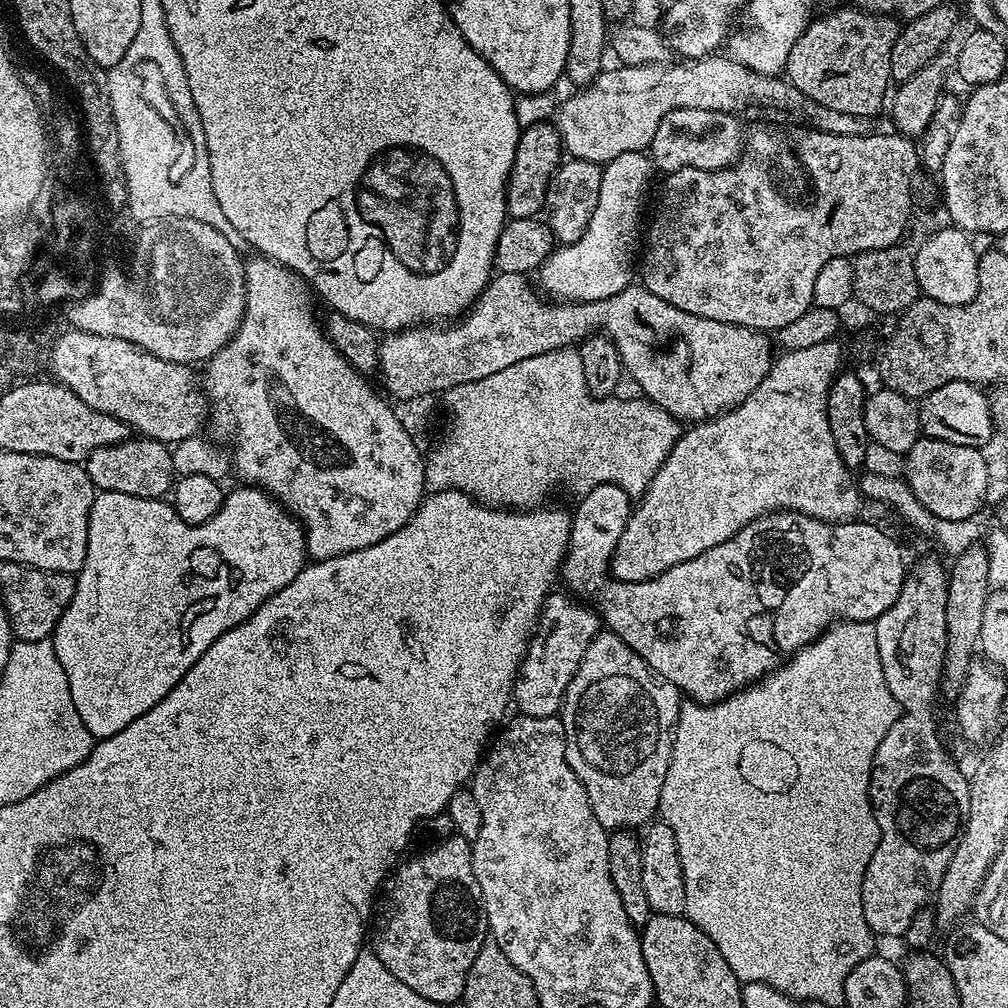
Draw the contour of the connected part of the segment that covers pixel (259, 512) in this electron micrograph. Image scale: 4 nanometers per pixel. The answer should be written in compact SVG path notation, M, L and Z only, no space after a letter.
M251 486L239 487L233 492L229 491L220 509L201 524L182 522L182 518L178 518L176 509L162 498L151 500L134 498L134 494L97 491L94 506L90 506L88 515L86 562L82 562L79 572L75 573L74 598L70 598L70 606L66 606L55 630L55 635L60 636L56 657L66 668L66 678L70 682L70 698L76 700L74 710L78 710L78 718L82 718L82 726L86 726L86 730L90 730L90 734L96 740L105 740L118 734L118 730L130 726L134 718L142 718L142 714L146 714L150 706L158 706L158 702L162 702L162 698L166 698L166 694L170 694L170 690L174 690L174 686L182 682L186 670L190 670L190 666L194 666L194 662L198 662L198 658L206 654L208 647L218 637L229 632L234 626L244 624L246 618L250 618L254 610L258 610L258 606L262 606L262 602L266 602L278 590L282 590L282 586L294 582L294 578L298 578L298 574L304 569L308 556L308 547L304 541L304 525L284 505L273 500L262 489Z

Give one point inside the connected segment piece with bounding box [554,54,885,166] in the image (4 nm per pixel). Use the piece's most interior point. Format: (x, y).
(617, 112)

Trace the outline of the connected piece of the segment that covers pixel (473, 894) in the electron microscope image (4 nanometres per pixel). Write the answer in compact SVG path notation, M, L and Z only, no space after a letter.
M454 834L449 840L431 845L421 852L424 853L413 860L405 859L384 881L374 904L370 944L382 966L386 966L386 970L390 970L398 982L410 986L414 994L422 994L422 998L430 1002L448 1006L463 997L466 974L470 966L474 966L474 958L478 958L478 950L482 950L486 942L484 905L480 902L478 878L474 878L469 841Z

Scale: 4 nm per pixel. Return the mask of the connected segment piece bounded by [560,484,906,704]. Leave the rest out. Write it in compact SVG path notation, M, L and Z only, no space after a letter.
M599 484L579 497L576 504L576 512L571 513L572 529L568 539L568 553L564 555L564 563L560 566L560 576L563 587L573 597L583 598L591 602L598 609L598 615L603 627L626 642L645 660L662 680L667 680L689 700L695 700L697 704L716 704L719 700L725 700L731 693L747 688L748 685L764 679L769 672L780 667L781 663L792 656L800 648L814 643L827 628L837 622L855 620L857 622L875 622L898 598L898 594L904 585L906 575L906 564L904 568L904 552L883 532L872 524L856 524L860 522L829 522L826 520L815 520L801 512L770 512L759 516L754 522L742 526L734 538L726 538L718 546L706 550L706 554L698 554L698 558L690 558L690 562L678 562L676 568L671 568L662 573L654 580L618 580L610 575L610 548L604 545L604 520L612 520L616 512L625 511L624 503L629 503L630 497L622 486L613 484Z

